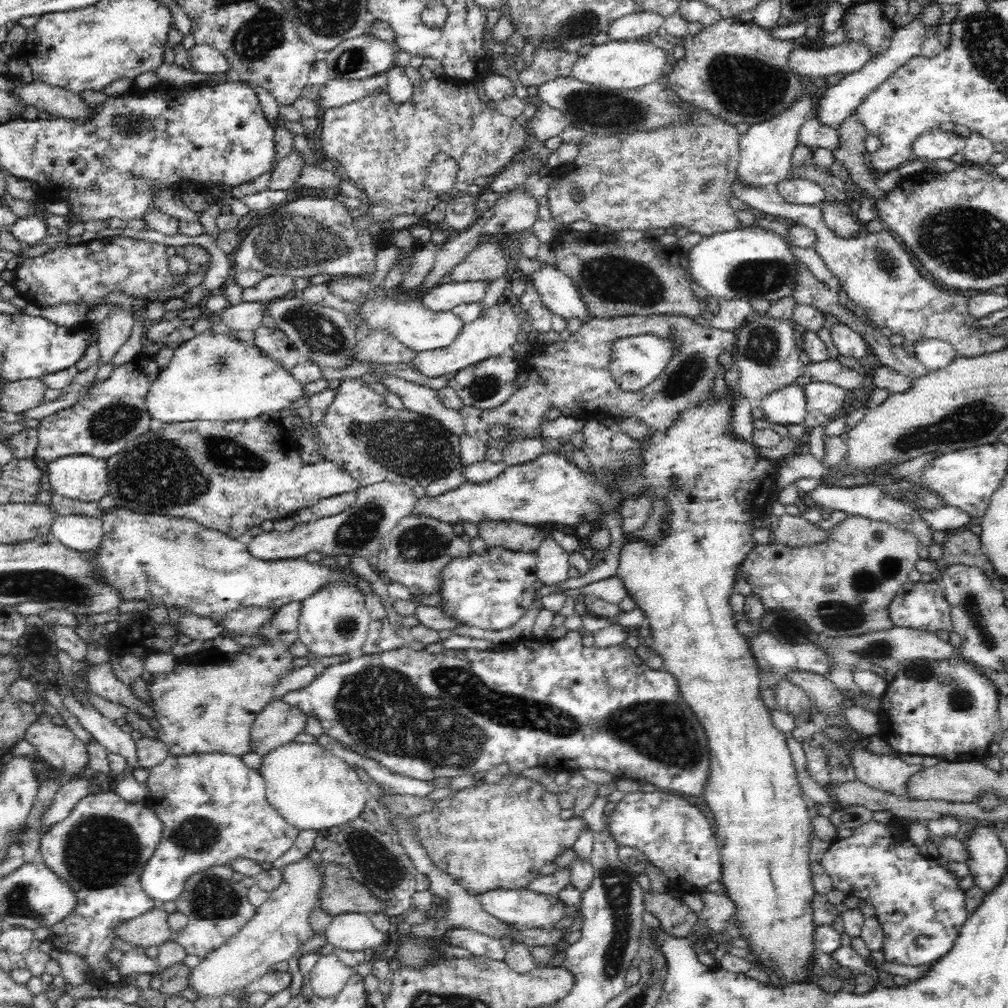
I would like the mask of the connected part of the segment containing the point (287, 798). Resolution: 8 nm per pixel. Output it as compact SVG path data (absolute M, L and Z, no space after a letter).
M290 742L270 751L262 757L258 772L267 784L267 801L276 812L298 830L320 830L321 828L338 827L355 819L365 807L368 799L367 784L360 781L356 768L346 761L334 756L318 744L298 744Z

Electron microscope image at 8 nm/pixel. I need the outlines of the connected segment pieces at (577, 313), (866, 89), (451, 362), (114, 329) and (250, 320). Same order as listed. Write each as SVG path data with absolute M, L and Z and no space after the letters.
M542 264L539 270L525 275L531 286L536 287L544 306L556 316L570 320L579 318L586 324L592 313L588 311L574 281L554 265Z
M913 19L906 26L897 27L890 46L886 52L874 57L868 61L858 72L845 75L838 84L825 88L820 101L816 104L816 119L828 127L838 129L843 121L855 112L860 102L870 93L877 85L882 84L892 72L896 72L902 64L906 64L910 58L921 54L921 44L928 36L928 30L923 22Z
M499 301L482 313L476 320L465 324L456 340L447 347L418 352L410 366L428 378L438 378L448 372L458 372L484 359L504 355L516 344L523 315L517 314L509 303Z
M116 309L104 320L96 324L99 328L97 345L99 348L98 364L110 364L114 354L130 338L134 315L130 311Z
M240 302L220 312L221 320L232 330L253 330L263 326L265 303Z

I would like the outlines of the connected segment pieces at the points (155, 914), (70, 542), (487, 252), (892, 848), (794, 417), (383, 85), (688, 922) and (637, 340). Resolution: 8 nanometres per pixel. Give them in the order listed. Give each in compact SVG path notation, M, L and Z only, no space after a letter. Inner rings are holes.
M155 906L132 920L116 924L113 930L118 939L131 945L143 949L160 946L174 936L174 931L168 925L168 914L163 908Z
M57 515L51 533L66 547L76 552L99 548L104 536L102 521L86 515Z
M482 242L461 260L458 266L451 268L449 280L454 282L486 281L494 282L502 275L510 273L511 263L500 244Z
M871 818L868 823L861 824L853 829L853 834L850 837L843 839L836 838L831 842L820 862L822 866L824 866L826 873L832 878L836 890L846 892L847 895L858 896L858 898L862 898L862 900L866 900L875 906L875 917L880 921L884 933L882 950L885 954L886 961L896 964L907 964L908 966L922 966L922 964L932 965L945 954L948 954L948 951L954 946L960 928L963 927L964 922L967 921L970 914L968 910L966 910L965 892L962 892L962 890L958 888L958 880L956 880L952 874L948 874L946 868L942 868L942 866L938 864L938 860L922 856L922 854L918 852L918 847L912 846L912 843L913 842L908 840L908 836L906 836L906 830L900 828L898 824L896 824L896 836L894 836L894 840L892 840L892 824L890 824L890 826L884 826L883 823L876 822ZM920 934L924 934L927 941L927 945L924 948L920 948L918 942L916 942L916 936L920 936Z
M795 383L776 390L761 401L764 420L772 424L805 424L806 395L803 386Z
M388 73L375 74L370 78L363 79L328 79L326 84L321 86L318 103L321 111L326 112L330 108L340 108L356 102L374 92L384 92L388 86Z
M644 892L644 907L660 919L663 929L673 937L691 937L692 927L700 919L699 913L690 910L682 896L671 897L668 892Z
M651 334L627 336L618 339L613 344L609 367L616 383L622 389L627 390L627 392L636 392L658 378L666 366L673 365L676 352L678 350L669 336L668 338L652 336Z

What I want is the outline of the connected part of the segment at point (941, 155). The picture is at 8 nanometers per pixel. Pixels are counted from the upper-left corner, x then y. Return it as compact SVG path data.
M934 127L924 132L914 144L912 155L919 160L950 160L952 156L965 148L966 139L954 132L944 132L940 127Z

